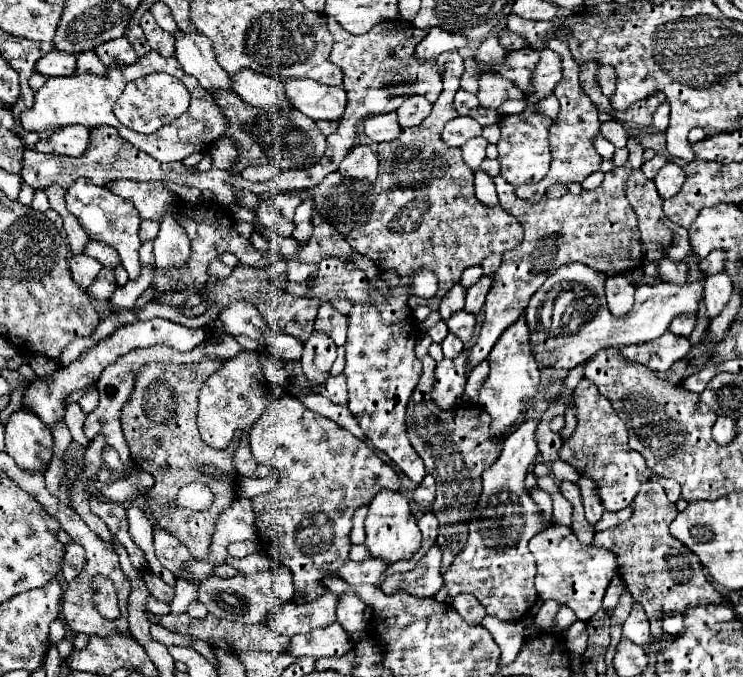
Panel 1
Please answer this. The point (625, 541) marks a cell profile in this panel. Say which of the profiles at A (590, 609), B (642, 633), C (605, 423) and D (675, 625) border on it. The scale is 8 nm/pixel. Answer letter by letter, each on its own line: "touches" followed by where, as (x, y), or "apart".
A: touches (611, 551)
B: touches (646, 618)
C: touches (638, 491)
D: touches (665, 614)

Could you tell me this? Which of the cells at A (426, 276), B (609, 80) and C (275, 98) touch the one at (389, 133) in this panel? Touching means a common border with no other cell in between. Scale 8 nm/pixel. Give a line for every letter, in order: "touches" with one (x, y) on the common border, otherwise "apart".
A: apart
B: apart
C: apart

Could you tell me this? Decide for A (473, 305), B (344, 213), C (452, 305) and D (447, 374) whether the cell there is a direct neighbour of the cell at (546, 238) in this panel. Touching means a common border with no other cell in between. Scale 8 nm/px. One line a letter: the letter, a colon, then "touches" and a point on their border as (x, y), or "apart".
A: touches (487, 292)
B: touches (518, 222)
C: apart
D: touches (467, 360)

